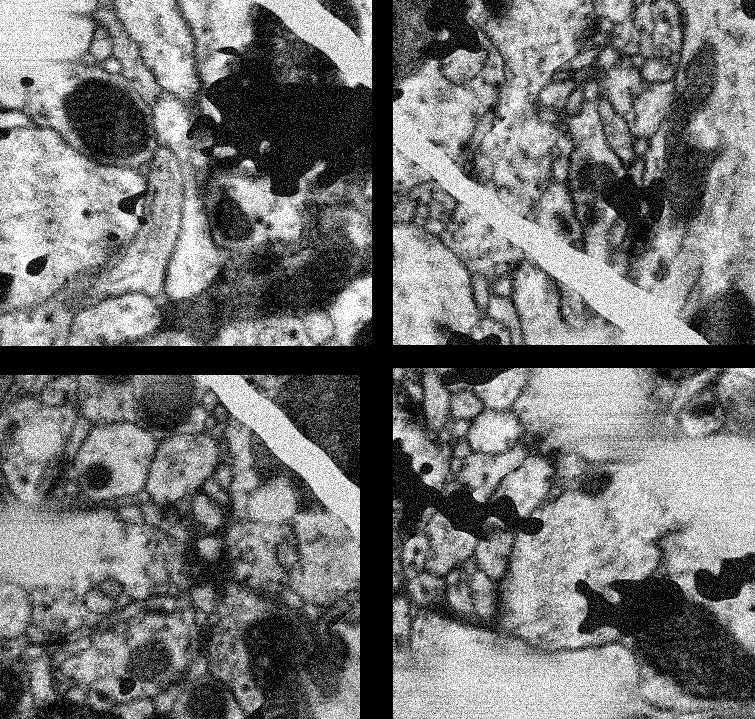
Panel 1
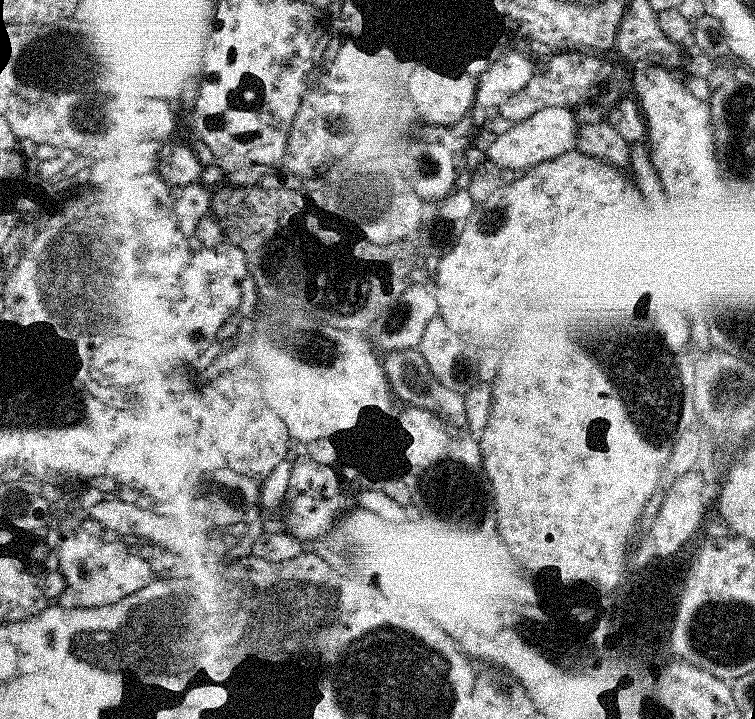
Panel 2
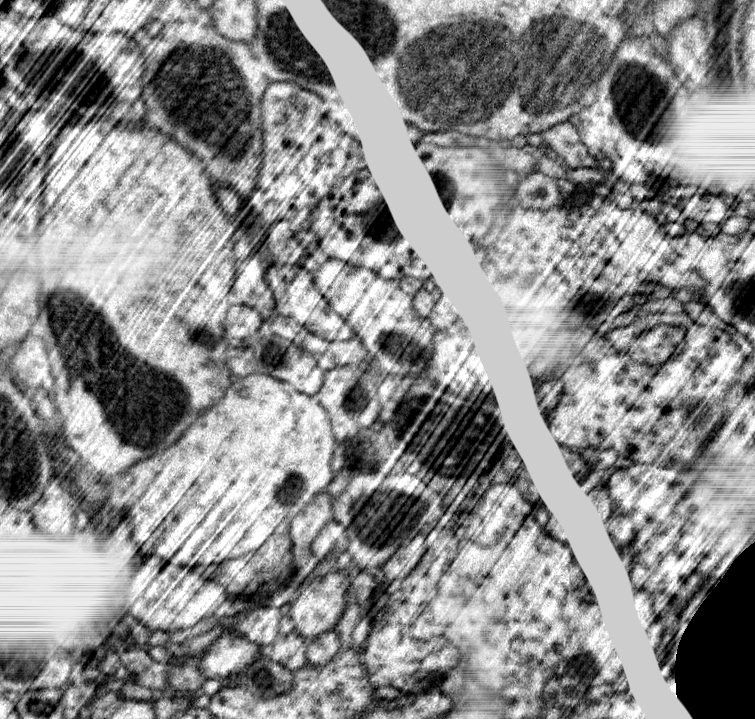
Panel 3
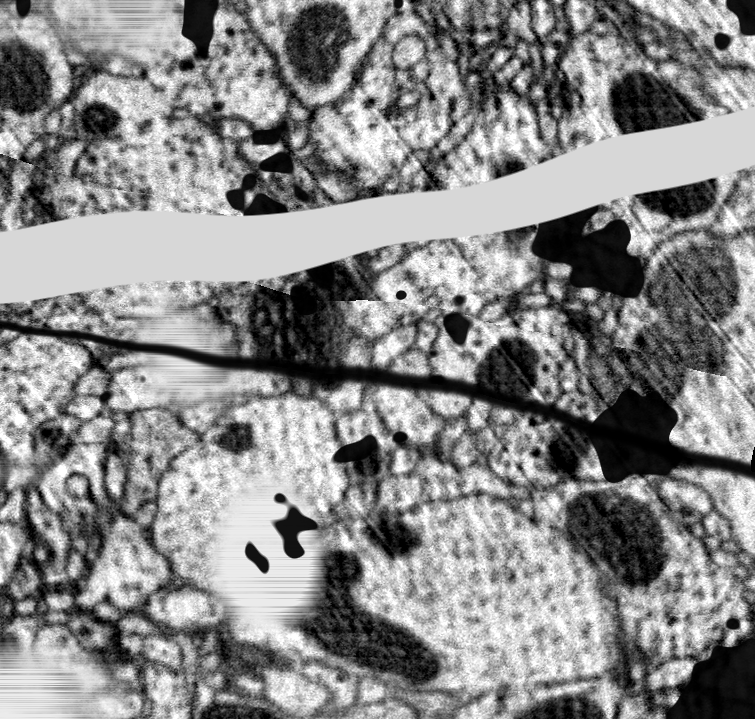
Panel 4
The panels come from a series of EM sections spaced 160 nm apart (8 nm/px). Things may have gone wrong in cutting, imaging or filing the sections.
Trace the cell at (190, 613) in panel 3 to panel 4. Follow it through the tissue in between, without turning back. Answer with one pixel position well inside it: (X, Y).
(126, 572)

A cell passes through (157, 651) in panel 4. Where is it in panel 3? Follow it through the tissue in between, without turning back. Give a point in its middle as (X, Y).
(54, 514)

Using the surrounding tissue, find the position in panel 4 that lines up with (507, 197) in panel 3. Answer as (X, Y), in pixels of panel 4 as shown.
(553, 307)

